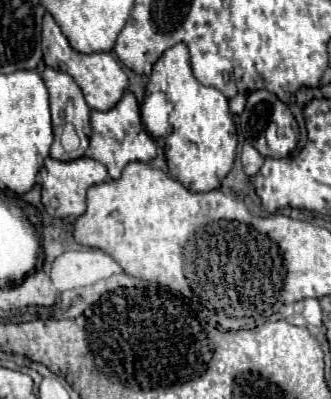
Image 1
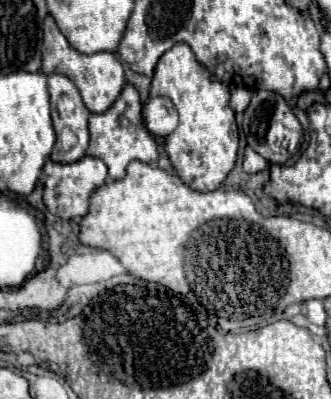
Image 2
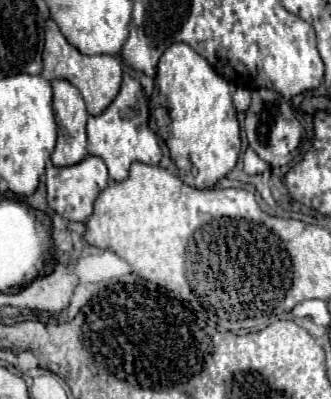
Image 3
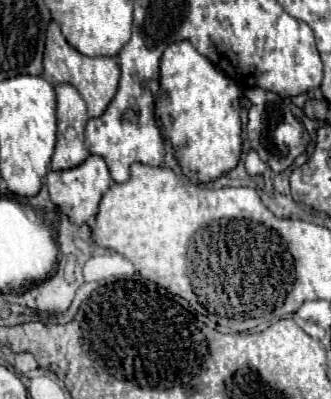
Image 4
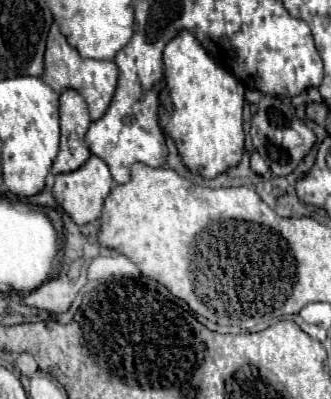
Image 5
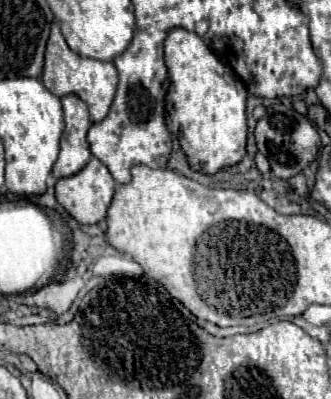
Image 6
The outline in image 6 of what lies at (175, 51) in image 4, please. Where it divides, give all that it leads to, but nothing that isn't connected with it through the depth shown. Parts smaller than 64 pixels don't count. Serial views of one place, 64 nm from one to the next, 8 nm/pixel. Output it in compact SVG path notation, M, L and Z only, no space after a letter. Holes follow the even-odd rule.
M172 28L164 42L170 86L165 112L168 128L178 136L180 146L194 170L214 174L238 164L246 156L246 98L244 82L226 66L200 36Z

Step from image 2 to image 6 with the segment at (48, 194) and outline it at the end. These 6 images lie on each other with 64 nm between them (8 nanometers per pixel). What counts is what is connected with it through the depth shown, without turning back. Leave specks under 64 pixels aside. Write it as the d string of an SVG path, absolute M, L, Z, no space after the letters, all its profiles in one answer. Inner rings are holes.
M92 158L78 174L70 176L70 178L60 178L56 184L56 200L64 206L64 210L80 224L98 224L106 218L108 206L114 198L114 190L116 190L116 182L112 178L112 174L108 172L108 168L98 160Z

